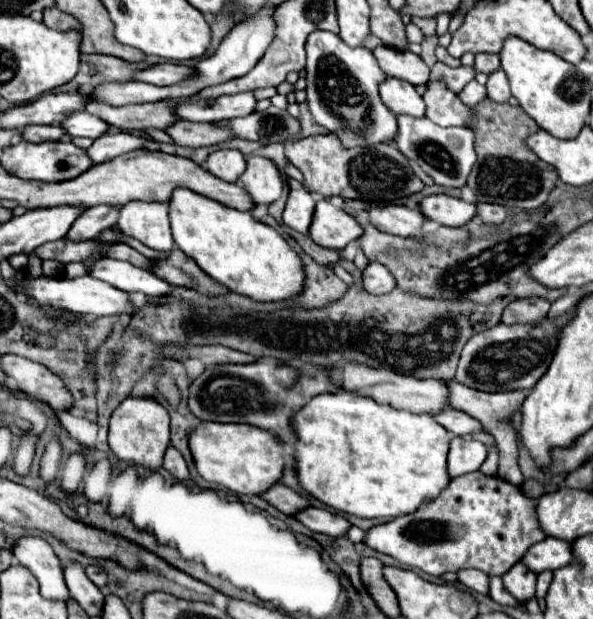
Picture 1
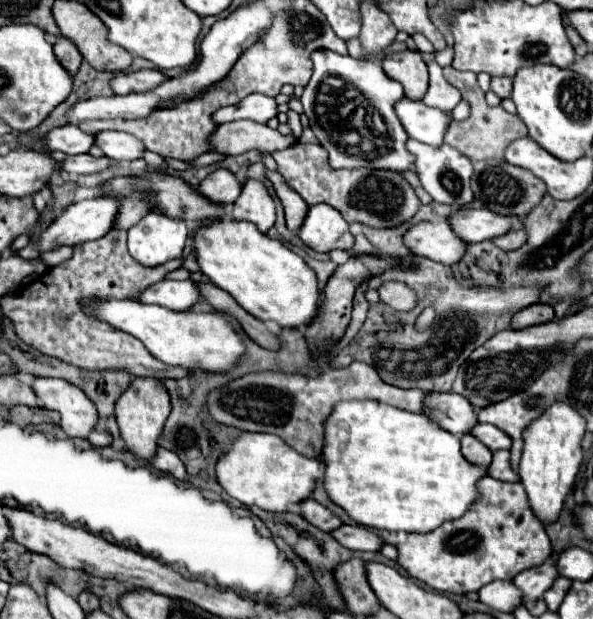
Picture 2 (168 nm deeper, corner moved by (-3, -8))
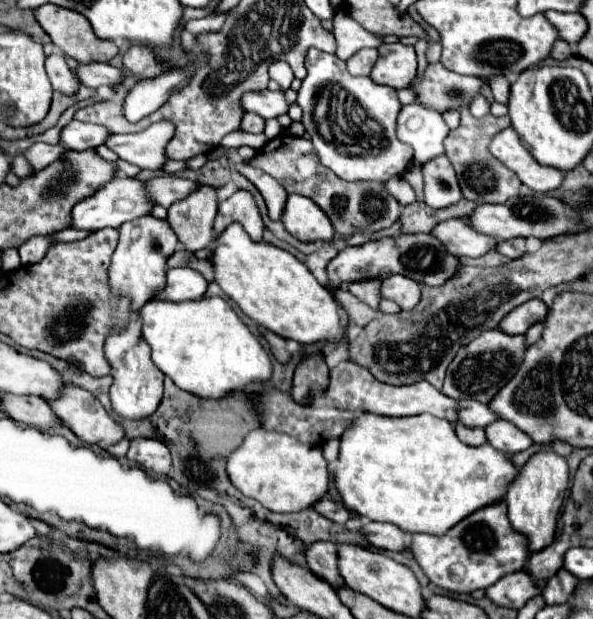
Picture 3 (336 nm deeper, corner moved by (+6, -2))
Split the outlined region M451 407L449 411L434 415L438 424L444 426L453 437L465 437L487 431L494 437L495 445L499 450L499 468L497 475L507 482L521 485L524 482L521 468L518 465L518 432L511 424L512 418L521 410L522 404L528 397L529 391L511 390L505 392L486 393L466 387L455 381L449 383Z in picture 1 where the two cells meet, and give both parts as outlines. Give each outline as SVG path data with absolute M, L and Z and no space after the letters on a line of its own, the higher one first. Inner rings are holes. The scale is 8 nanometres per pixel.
M455 381L449 383L451 408L466 412L475 420L479 420L485 431L490 432L494 437L495 445L499 450L499 468L497 475L507 482L516 485L521 485L524 482L521 468L518 465L518 432L511 424L512 418L521 410L522 404L528 397L529 391L511 390L505 392L486 393L479 390L466 387L465 384L460 384Z
M451 407L449 411L441 412L441 415L434 415L433 417L438 424L444 426L448 432L451 432L453 437L468 438L469 435L485 431L479 420L475 420L466 412L461 412L461 410L455 410Z

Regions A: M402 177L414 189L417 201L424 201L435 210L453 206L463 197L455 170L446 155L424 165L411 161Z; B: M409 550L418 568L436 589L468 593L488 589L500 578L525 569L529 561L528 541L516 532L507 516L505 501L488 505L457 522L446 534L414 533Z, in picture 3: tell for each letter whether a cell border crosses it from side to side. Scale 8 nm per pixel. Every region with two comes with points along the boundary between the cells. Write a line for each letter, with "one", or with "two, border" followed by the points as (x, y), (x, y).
A: two, border (421, 165), (420, 171), (424, 184), (422, 188), (423, 200)
B: one

